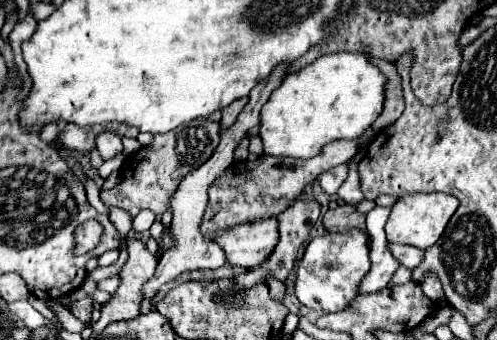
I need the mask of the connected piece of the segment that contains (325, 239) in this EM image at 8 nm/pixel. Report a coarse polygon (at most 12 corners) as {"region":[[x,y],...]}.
{"region":[[359,228],[313,238],[297,266],[295,296],[335,314],[371,268]]}

